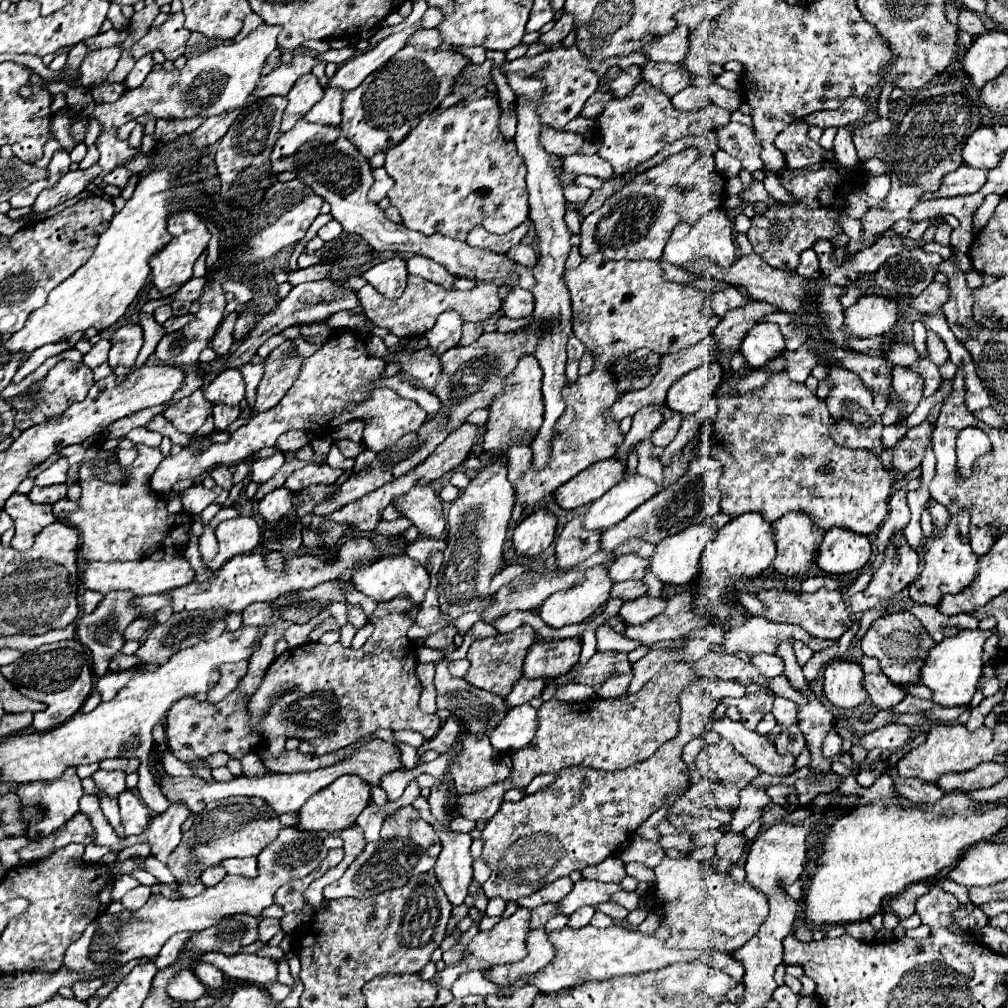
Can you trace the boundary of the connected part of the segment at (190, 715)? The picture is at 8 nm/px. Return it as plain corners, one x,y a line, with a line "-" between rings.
234,690
218,704
198,702
196,698
182,698
176,702
166,718
166,744
178,760
188,762
192,758
206,758
214,752
226,752
232,758
242,758
262,746
264,738
258,738
258,734
248,730
246,698
240,698
238,690

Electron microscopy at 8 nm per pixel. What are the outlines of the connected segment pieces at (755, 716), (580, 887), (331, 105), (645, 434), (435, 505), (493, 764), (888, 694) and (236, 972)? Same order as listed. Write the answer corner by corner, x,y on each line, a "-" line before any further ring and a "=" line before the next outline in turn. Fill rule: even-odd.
768,686
766,690
758,690
756,694
746,694
746,696
738,698
738,700
734,700
734,698
724,698
722,702
724,702
726,706
736,706
736,708
740,710
742,720
746,722
746,726
748,726
750,730
754,730
756,724
760,722
760,718
762,718
766,712
772,710
774,698
776,698
776,694
774,694
774,690
=
580,880
574,884
572,892
560,902
560,908
566,916
570,916
580,906
598,906
602,902
608,902
616,892
620,892
622,886
614,882
598,882
598,880
=
336,86
326,88
324,98
320,102
316,102
304,118
308,122
316,122
316,124
340,124
342,98
344,98
344,90
340,90
=
644,406
640,412
636,412
632,418
632,428
624,436
624,442
618,450
618,454
624,454
624,452
632,450
632,446
636,442
650,438
652,430
656,430
656,426
660,426
662,420
664,420
664,416
660,416
660,410
656,410
656,406
=
416,482
410,492
394,498
398,512
408,518
418,530
420,536
438,538
444,532
444,512
439,496
428,486
=
464,734
460,742
462,750
448,768
460,796
480,792
492,784
510,778
510,756
494,752
488,736
474,738
472,734
=
864,674
864,690
870,694
872,704
882,710
896,706
906,696
898,686
892,686
884,674
=
204,954
202,962
210,962
218,970
222,970
230,978
246,980
256,986
268,986
278,982
278,964
270,958
252,956
252,954
236,954
236,958
228,958
224,954

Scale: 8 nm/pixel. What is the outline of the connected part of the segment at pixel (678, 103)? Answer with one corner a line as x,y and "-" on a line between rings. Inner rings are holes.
688,86
680,90
676,96
672,96
672,106
680,112
690,112
690,110
700,110
708,106
710,100
706,98
706,92
696,86

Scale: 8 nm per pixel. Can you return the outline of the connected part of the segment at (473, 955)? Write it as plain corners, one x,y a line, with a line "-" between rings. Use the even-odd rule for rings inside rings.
518,908
510,918
502,918
492,930
478,932
474,936
474,940
466,946
464,960
460,964
456,964
456,966
448,966
442,972
438,972
438,978
442,980
442,986
450,988
452,982
462,972
468,972
468,970
476,970
476,968
484,970
484,966
488,966
488,964
496,966
496,964
506,964
506,962
522,960
526,956
526,938
528,938
528,932
530,932
530,916
532,916
530,908

